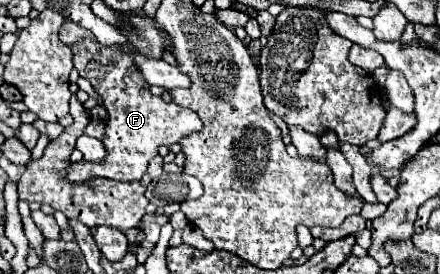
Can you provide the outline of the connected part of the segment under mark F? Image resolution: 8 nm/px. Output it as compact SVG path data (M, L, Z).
M70 19L60 29L62 41L70 41L68 45L74 51L74 67L80 77L88 79L92 87L104 97L104 107L108 109L106 137L102 139L106 147L106 159L102 163L72 163L68 169L68 181L82 183L92 177L108 177L116 181L140 181L146 173L148 161L158 153L160 145L178 143L180 137L200 131L200 117L186 107L176 103L166 103L160 97L152 95L146 79L134 67L130 53L120 47L102 47L96 37Z

